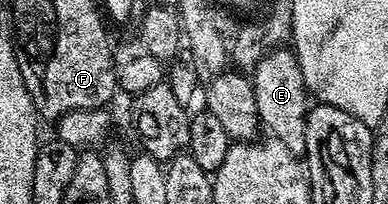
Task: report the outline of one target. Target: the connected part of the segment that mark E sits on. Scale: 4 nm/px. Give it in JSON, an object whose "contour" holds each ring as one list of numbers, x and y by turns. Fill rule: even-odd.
{"contour":[[278,49,268,52,253,70,253,84,256,95,256,105,264,128,274,138,289,149,296,157,306,156,306,121,309,114,309,92,301,65,297,61,294,50]]}

